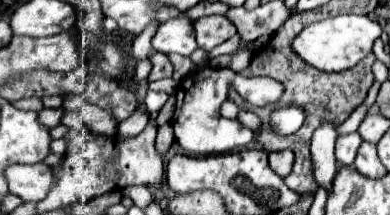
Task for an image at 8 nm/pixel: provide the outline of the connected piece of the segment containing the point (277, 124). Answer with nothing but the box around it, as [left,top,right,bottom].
[270,105,306,137]

